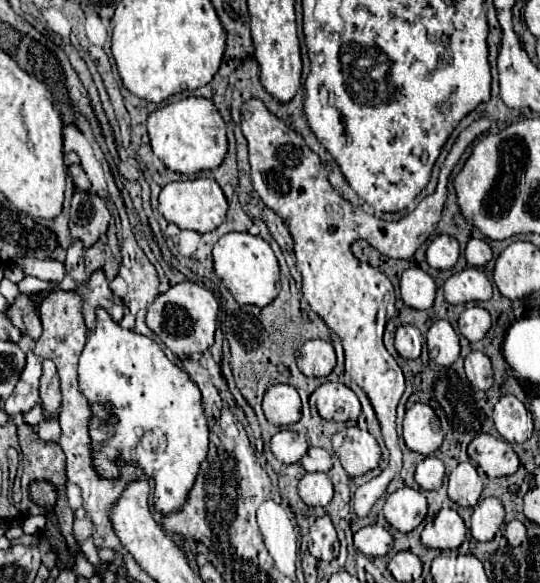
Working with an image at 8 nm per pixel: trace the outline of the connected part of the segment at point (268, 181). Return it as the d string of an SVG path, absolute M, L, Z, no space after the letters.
M251 99L241 107L241 129L249 143L253 187L263 199L263 203L275 213L279 213L287 223L293 235L297 269L303 275L303 297L309 307L327 323L327 327L339 335L345 349L345 372L367 393L379 419L385 445L391 453L387 469L383 469L379 477L357 487L353 497L357 517L369 515L373 503L385 493L391 479L401 471L403 461L401 449L397 445L396 412L399 399L405 391L405 377L383 343L388 321L386 308L391 305L389 301L394 301L394 287L383 273L377 273L377 269L371 269L369 265L356 261L351 253L351 243L357 239L365 239L383 255L399 259L413 257L417 247L429 239L441 219L451 169L455 167L463 151L471 145L471 141L485 133L489 125L489 119L483 117L473 121L465 131L461 131L439 171L439 183L435 193L423 199L403 219L383 221L345 201L331 187L327 171L319 163L319 155L305 145L303 137L297 131L293 131L279 117L275 117L263 105L263 101Z

